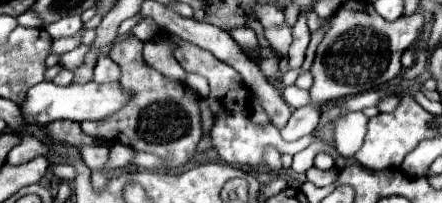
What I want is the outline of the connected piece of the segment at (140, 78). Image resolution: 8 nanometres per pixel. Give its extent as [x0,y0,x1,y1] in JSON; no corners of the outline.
[81,37,203,167]

